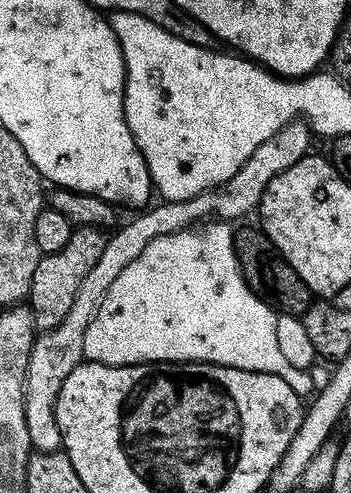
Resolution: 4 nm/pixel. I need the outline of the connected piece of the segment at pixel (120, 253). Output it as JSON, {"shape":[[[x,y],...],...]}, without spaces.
{"shape":[[[301,119],[292,121],[289,125],[284,125],[275,135],[271,135],[271,139],[266,139],[263,143],[259,143],[259,147],[255,147],[255,151],[251,151],[251,155],[239,167],[238,173],[220,187],[213,187],[208,191],[198,192],[188,199],[166,200],[164,203],[161,203],[163,205],[157,206],[154,204],[152,207],[138,212],[141,214],[130,225],[123,226],[121,233],[115,234],[114,237],[112,234],[106,240],[103,247],[103,255],[99,255],[95,267],[91,267],[91,271],[87,271],[87,276],[83,279],[83,283],[79,283],[79,291],[75,295],[75,303],[71,303],[71,311],[67,311],[67,316],[64,317],[63,323],[59,323],[53,329],[38,332],[31,347],[29,366],[25,372],[25,418],[29,428],[29,439],[34,450],[42,453],[52,453],[62,448],[61,432],[55,419],[55,403],[59,395],[59,387],[63,387],[63,379],[67,379],[67,375],[71,375],[71,371],[75,371],[75,367],[81,364],[85,357],[87,327],[91,327],[91,319],[95,319],[97,308],[103,303],[103,299],[107,295],[113,280],[121,274],[121,269],[127,267],[132,260],[135,260],[141,249],[149,241],[161,238],[168,233],[180,233],[188,230],[192,226],[189,225],[192,221],[201,221],[204,217],[222,217],[225,221],[233,221],[236,217],[247,216],[252,209],[254,212],[261,204],[263,191],[267,191],[267,183],[271,183],[271,179],[275,179],[275,175],[283,175],[283,171],[287,171],[287,167],[295,167],[295,163],[299,163],[299,159],[310,156],[308,128],[310,129],[310,126]]]}

